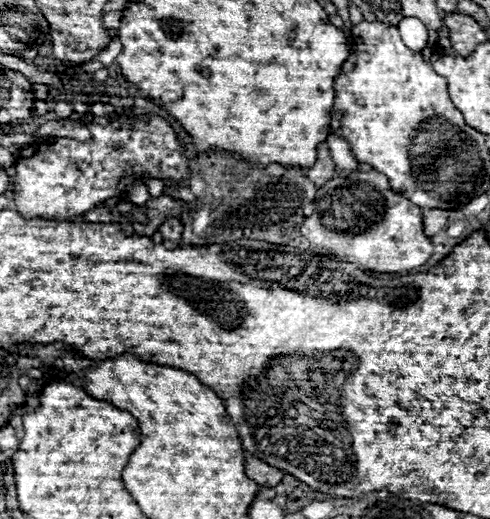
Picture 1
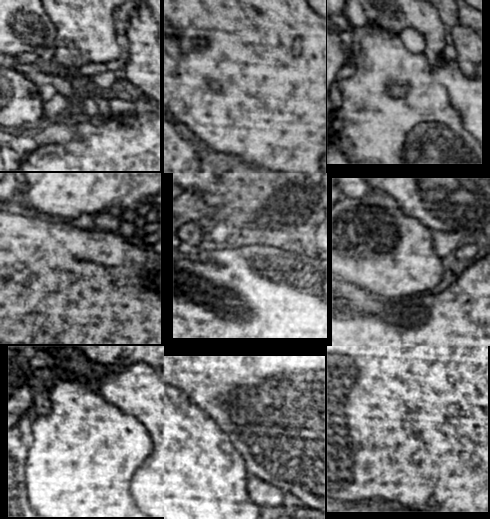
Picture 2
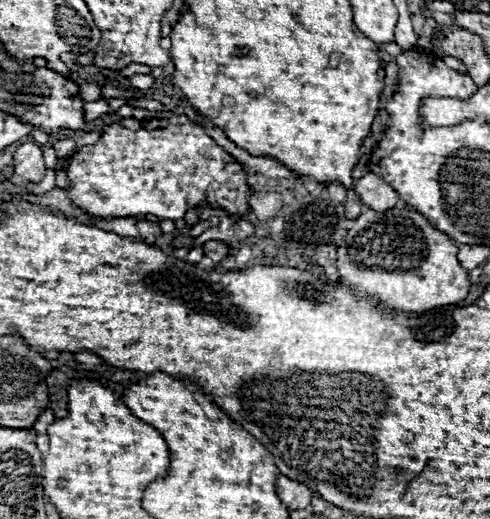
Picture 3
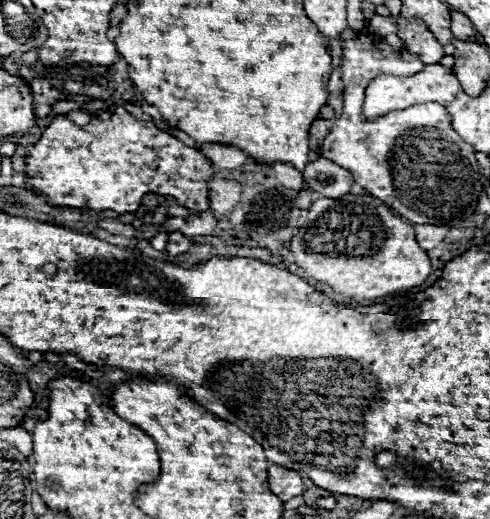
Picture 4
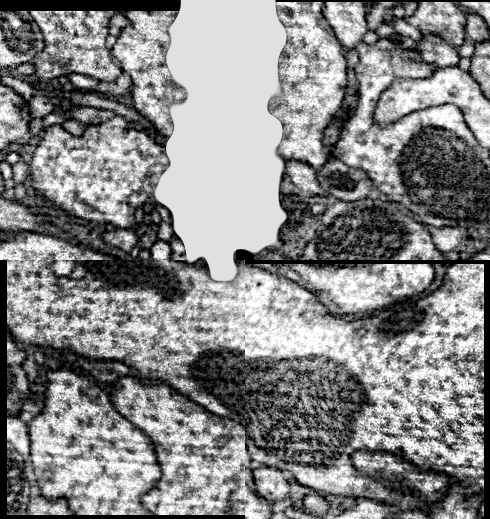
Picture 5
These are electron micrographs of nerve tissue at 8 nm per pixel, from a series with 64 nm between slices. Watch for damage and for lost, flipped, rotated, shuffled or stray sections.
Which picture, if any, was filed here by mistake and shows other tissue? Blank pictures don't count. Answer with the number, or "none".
none

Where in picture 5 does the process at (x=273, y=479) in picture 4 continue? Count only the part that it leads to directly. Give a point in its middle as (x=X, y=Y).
(x=271, y=485)

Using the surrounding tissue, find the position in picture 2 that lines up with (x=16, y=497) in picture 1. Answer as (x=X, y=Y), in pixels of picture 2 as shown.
(x=23, y=500)

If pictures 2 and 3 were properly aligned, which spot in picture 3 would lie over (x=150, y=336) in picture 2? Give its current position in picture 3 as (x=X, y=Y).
(x=181, y=345)

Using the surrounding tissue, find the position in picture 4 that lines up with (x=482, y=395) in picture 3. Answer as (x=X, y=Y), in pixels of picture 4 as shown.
(x=465, y=377)

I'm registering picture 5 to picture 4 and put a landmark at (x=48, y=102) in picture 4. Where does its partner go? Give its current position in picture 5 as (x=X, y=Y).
(x=48, y=114)

